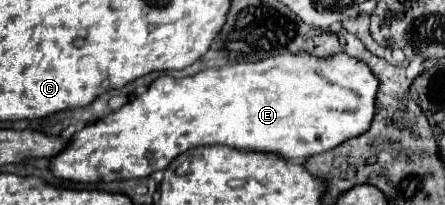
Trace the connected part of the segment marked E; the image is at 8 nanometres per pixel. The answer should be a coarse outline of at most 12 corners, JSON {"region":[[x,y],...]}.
{"region":[[345,52],[159,76],[51,158],[79,184],[209,144],[293,164],[363,134]]}

